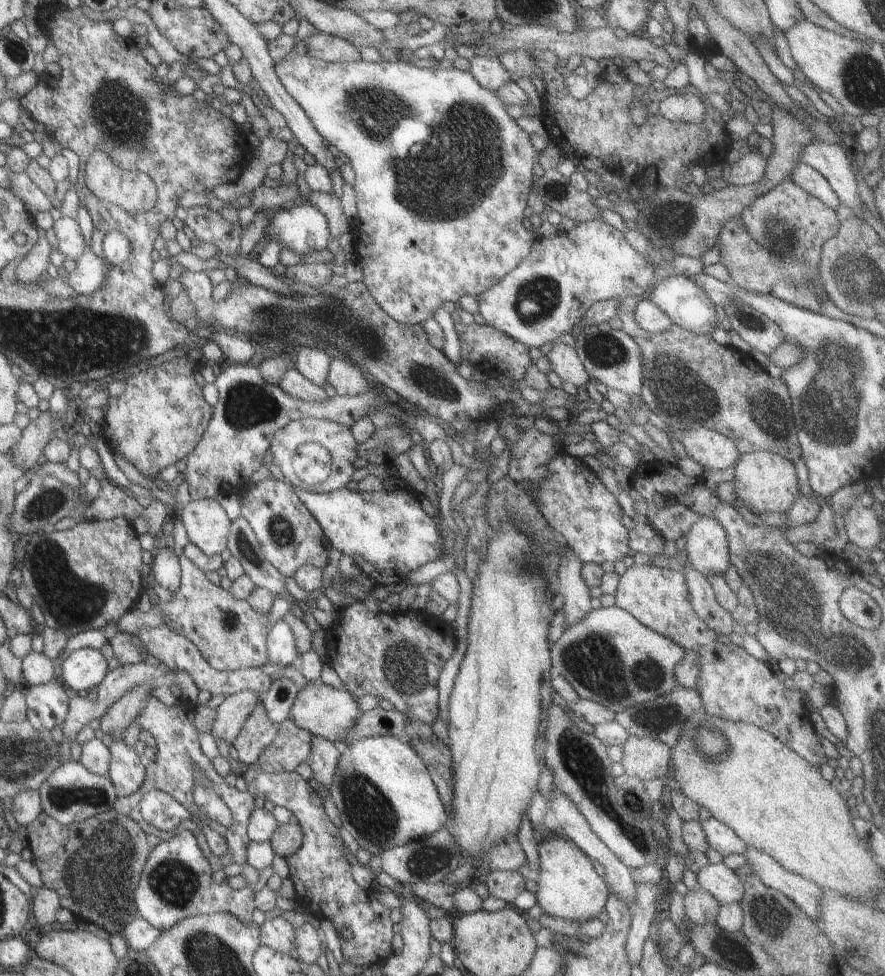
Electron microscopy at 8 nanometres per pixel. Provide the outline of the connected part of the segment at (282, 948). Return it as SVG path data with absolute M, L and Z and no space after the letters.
M280 916L265 919L258 926L258 937L261 945L282 953L294 946L294 928Z

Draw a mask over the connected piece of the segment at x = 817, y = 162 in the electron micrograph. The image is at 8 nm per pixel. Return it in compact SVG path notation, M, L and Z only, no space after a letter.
M813 139L801 147L798 160L819 172L840 204L848 206L862 220L857 184L839 143L825 144Z

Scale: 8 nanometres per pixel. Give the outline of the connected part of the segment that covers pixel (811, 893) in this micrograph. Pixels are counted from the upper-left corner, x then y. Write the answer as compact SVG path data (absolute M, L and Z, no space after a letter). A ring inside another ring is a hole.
M750 846L743 849L742 855L759 882L785 895L816 924L822 890L814 882L785 870L773 857Z

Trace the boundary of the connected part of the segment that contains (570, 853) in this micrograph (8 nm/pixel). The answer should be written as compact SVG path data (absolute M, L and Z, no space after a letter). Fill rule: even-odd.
M547 835L537 845L539 870L533 874L537 884L534 896L544 915L583 922L597 918L608 895L606 882L593 869L591 860L563 835Z

